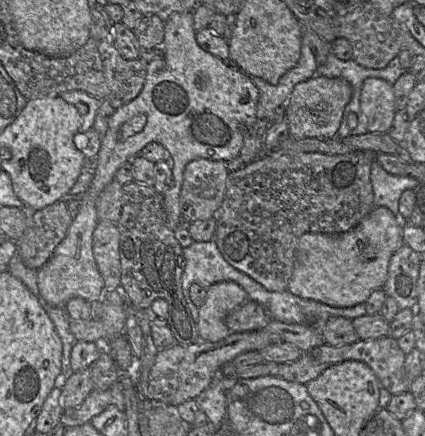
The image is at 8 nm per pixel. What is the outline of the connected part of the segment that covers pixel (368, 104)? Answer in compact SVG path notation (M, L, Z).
M367 78L362 85L360 107L367 118L367 128L370 133L387 133L396 114L396 104L393 85L380 78Z

